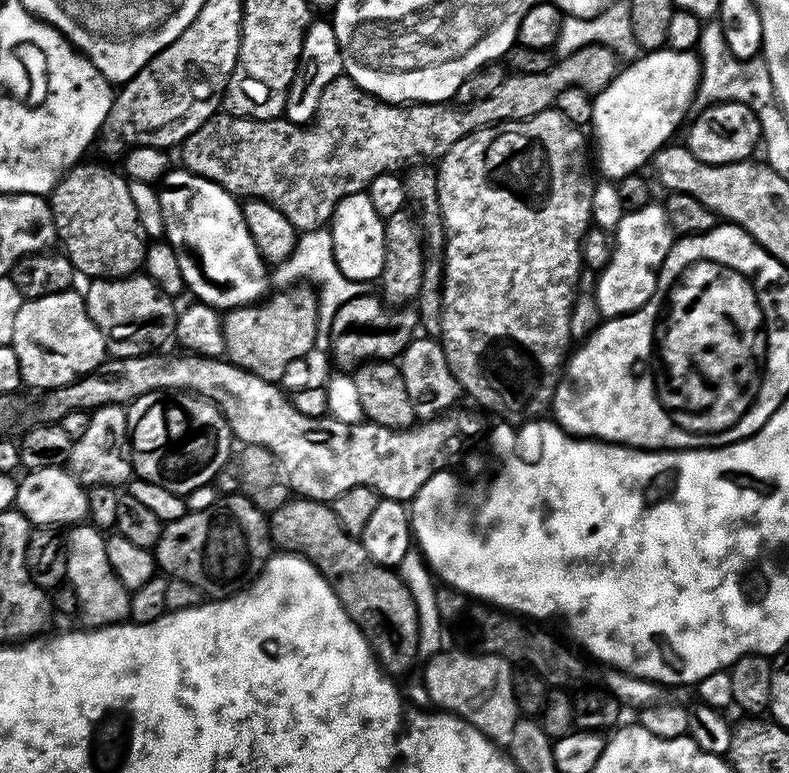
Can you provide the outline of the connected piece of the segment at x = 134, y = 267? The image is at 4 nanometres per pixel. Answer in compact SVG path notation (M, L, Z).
M84 162L73 168L72 171L61 180L59 186L56 187L55 192L51 193L50 203L56 214L59 235L62 237L62 240L65 240L65 242L68 243L69 253L67 252L67 255L70 257L73 269L75 269L77 273L85 272L88 276L132 276L139 270L139 268L141 270L145 267L148 259L150 240L147 240L147 238L144 237L144 227L146 227L145 221L141 219L138 206L135 205L134 198L131 196L131 186L129 181L125 179L119 171L117 171L118 173L111 172L110 169L103 168L100 164L88 163L89 162Z

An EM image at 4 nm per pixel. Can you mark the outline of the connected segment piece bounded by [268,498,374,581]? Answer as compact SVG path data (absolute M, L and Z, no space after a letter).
M303 498L289 500L278 511L271 513L268 533L275 549L288 554L307 554L320 571L335 581L352 576L352 572L368 572L368 568L374 564L363 543L345 531L338 522L335 509L323 501Z

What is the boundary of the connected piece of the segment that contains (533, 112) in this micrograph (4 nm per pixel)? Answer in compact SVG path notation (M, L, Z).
M592 44L589 48L581 48L578 52L573 52L564 61L557 63L546 74L512 74L505 79L504 85L498 91L486 100L488 112L490 112L488 120L491 124L497 123L499 120L509 119L529 119L549 111L557 103L559 96L566 90L571 88L584 89L589 94L598 94L603 88L608 86L612 79L616 77L617 72L621 71L621 57L617 53L612 52L609 48L603 48L601 44Z

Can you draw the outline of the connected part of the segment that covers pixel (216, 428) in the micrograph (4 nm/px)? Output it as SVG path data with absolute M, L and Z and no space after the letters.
M183 390L151 392L135 397L130 408L132 467L135 475L141 481L160 484L177 496L187 498L199 488L211 485L216 480L215 476L227 466L232 456L232 431L234 428L227 415L211 399Z

